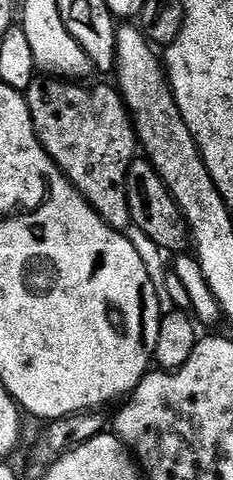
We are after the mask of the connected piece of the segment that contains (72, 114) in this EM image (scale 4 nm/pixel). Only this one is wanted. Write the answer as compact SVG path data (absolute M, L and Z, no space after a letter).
M38 75L25 95L34 130L48 155L113 229L126 231L134 220L128 207L128 175L140 142L121 92L110 85L89 89L86 83Z

